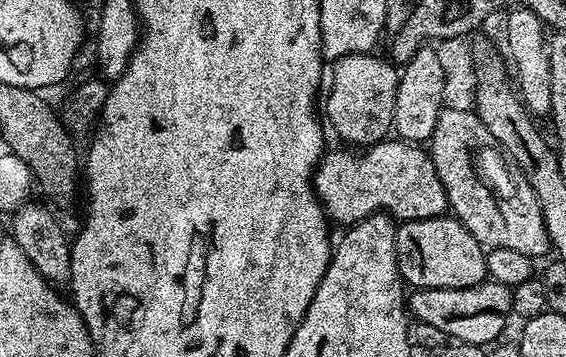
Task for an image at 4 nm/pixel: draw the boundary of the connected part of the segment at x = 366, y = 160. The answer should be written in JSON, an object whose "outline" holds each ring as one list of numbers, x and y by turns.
{"outline":[[385,139,376,145,369,145,363,151,353,151,348,147,340,147,325,152,316,167,314,184,316,196,324,207,324,212,333,222,343,227,351,227,357,221,366,219,372,213,387,213,397,222,421,221,431,217,442,217,449,212,448,196,438,179,438,171,434,171,431,152,416,143,399,139]]}

